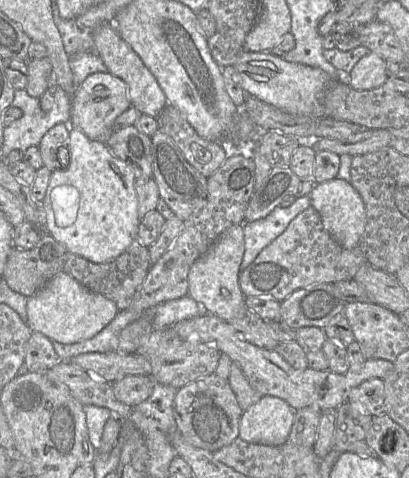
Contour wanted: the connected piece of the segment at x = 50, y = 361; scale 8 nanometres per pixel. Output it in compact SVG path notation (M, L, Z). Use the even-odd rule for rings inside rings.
M32 332L24 356L28 372L46 372L59 362L52 341L39 332Z

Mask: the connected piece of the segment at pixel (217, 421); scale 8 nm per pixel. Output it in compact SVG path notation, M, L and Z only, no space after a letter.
M212 373L177 389L174 418L178 431L191 445L208 451L219 450L239 437L240 408L228 379Z

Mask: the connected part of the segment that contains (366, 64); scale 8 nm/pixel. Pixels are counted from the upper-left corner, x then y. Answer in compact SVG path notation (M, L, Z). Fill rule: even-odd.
M370 51L353 67L348 84L355 90L371 90L380 87L387 80L386 61Z

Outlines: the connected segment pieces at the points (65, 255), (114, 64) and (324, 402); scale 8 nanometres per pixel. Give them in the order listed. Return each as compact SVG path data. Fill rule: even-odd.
M41 232L34 248L22 250L13 247L4 266L2 278L15 292L30 297L42 288L53 276L63 272L72 276L86 288L112 300L119 311L129 308L136 292L145 280L151 267L149 249L136 238L117 258L106 263L93 263L80 257L56 241L48 232Z
M100 24L93 33L93 40L95 49L108 71L126 83L131 106L142 114L157 118L165 106L168 105L168 101L156 78L144 65L140 57L122 39L112 24Z
M208 312L178 321L171 329L184 341L207 343L214 346L220 353L227 354L232 362L239 365L251 386L260 395L278 397L287 402L294 411L305 407L317 408L320 412L336 410L347 401L352 388L372 378L383 379L393 369L393 362L383 359L366 359L359 370L348 369L344 374L333 373L329 370L318 371L310 367L296 370L275 350L260 348L244 340L229 322Z

